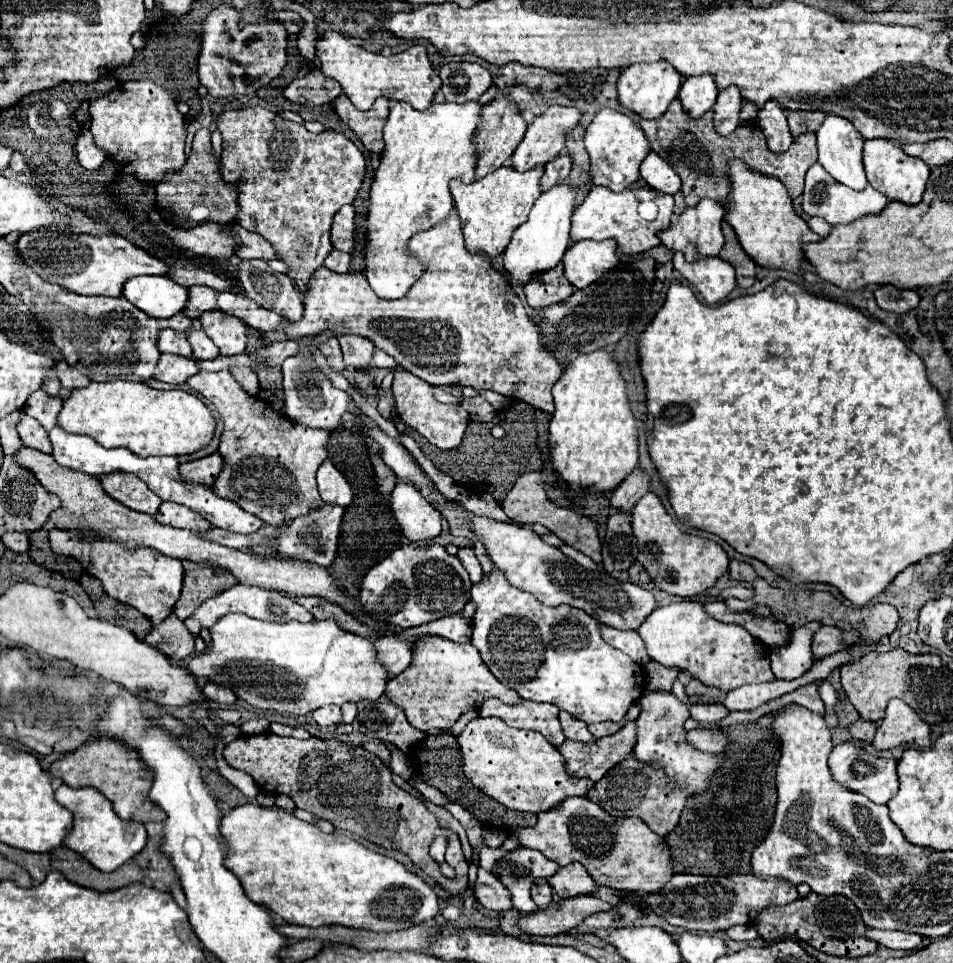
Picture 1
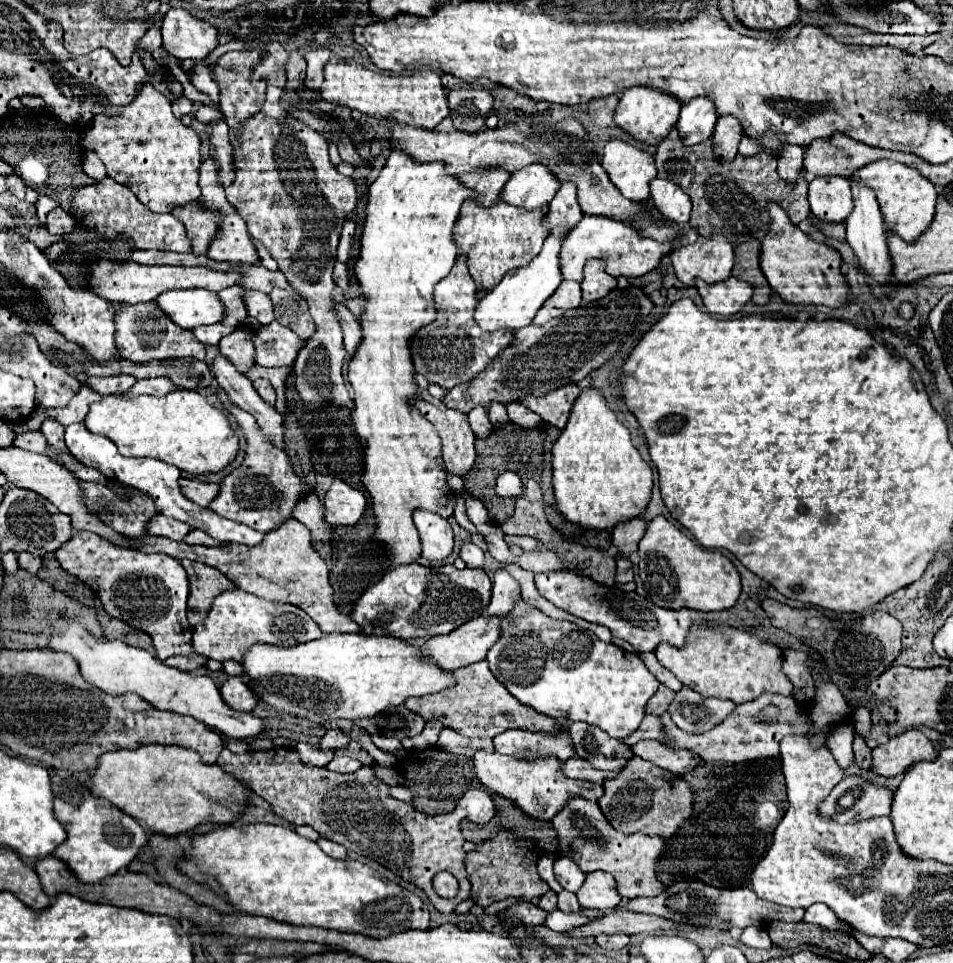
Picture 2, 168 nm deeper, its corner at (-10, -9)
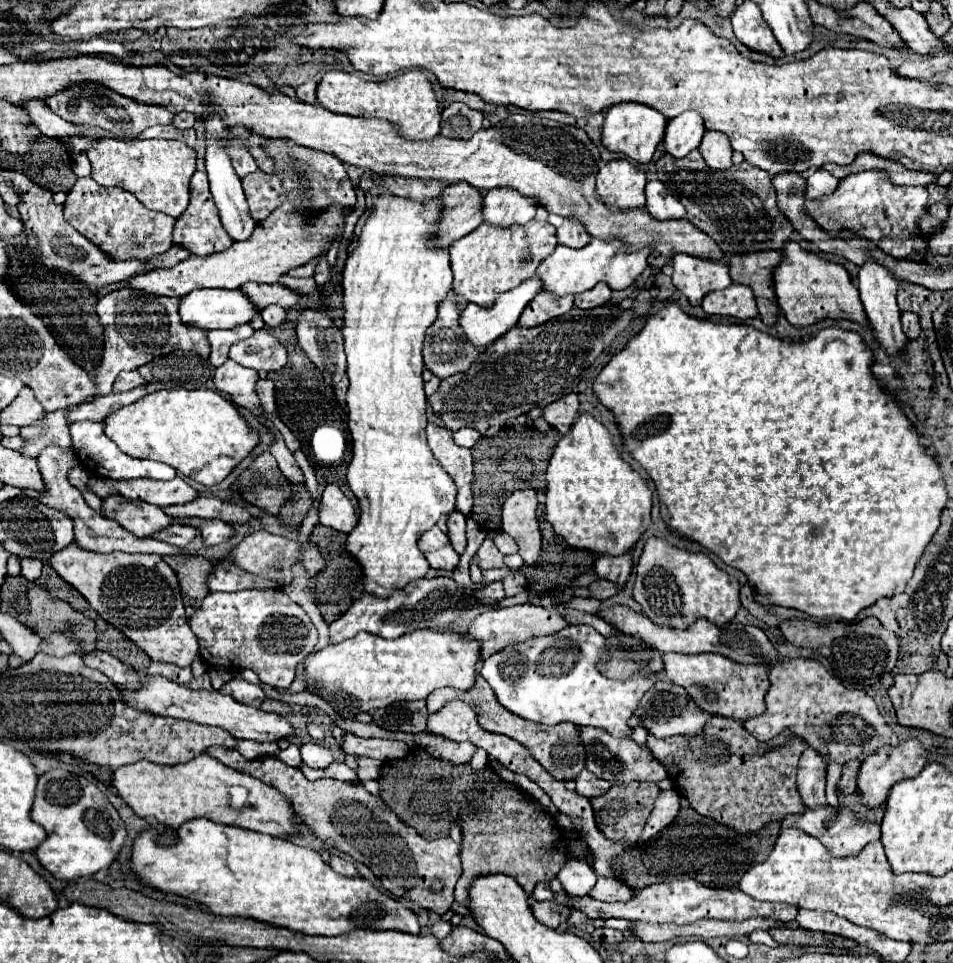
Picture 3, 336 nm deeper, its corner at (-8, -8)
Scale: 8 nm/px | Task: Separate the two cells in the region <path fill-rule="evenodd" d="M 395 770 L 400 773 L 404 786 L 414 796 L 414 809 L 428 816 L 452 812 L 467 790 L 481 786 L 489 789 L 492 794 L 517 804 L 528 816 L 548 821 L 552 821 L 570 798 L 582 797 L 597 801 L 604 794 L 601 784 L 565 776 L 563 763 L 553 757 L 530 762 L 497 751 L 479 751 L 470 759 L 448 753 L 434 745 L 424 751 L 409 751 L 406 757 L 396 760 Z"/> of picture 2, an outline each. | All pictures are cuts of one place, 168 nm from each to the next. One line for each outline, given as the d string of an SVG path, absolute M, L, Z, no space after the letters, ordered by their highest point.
M437 745L424 751L409 751L406 757L396 760L395 770L400 773L404 786L414 796L414 809L428 816L452 812L467 790L482 786L477 780L473 759L448 753Z
M479 751L473 761L477 780L485 789L517 804L520 810L532 818L552 821L570 798L582 797L597 801L604 794L601 784L565 776L563 763L553 757L530 762L519 756L502 755L497 751Z

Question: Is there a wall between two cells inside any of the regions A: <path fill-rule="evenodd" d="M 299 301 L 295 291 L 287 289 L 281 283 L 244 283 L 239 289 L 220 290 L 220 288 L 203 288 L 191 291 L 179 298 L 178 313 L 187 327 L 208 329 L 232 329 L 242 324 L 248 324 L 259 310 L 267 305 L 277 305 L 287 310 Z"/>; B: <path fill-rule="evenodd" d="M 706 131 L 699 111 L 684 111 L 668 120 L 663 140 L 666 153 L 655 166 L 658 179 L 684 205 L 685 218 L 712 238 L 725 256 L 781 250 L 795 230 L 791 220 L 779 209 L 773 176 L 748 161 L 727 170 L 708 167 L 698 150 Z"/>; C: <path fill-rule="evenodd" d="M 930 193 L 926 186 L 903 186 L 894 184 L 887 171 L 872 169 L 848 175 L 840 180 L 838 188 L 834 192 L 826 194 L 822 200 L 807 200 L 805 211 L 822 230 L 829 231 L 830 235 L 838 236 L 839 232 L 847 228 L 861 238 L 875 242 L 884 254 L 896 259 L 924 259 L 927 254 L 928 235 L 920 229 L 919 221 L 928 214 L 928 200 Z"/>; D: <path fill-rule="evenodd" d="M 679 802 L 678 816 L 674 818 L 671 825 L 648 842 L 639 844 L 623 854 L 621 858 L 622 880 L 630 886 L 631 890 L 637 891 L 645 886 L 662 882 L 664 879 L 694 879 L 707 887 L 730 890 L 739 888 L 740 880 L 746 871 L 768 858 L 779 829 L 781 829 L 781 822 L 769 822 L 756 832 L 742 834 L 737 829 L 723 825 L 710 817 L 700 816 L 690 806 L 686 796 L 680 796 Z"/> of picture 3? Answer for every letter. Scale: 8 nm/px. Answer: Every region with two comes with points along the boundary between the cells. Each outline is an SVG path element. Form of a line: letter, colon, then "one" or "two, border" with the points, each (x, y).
A: two, border (239, 289), (249, 299), (259, 309)
B: two, border (697, 149), (695, 148), (679, 158), (666, 152)
C: one
D: one

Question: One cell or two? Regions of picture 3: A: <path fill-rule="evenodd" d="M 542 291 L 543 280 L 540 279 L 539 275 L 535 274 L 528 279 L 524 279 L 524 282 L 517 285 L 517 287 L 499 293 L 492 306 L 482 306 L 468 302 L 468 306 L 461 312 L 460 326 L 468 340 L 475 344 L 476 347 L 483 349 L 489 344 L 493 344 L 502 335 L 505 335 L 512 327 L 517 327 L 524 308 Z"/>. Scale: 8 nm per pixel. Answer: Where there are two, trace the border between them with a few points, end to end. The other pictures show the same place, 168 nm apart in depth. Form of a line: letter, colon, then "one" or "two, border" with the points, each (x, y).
A: one

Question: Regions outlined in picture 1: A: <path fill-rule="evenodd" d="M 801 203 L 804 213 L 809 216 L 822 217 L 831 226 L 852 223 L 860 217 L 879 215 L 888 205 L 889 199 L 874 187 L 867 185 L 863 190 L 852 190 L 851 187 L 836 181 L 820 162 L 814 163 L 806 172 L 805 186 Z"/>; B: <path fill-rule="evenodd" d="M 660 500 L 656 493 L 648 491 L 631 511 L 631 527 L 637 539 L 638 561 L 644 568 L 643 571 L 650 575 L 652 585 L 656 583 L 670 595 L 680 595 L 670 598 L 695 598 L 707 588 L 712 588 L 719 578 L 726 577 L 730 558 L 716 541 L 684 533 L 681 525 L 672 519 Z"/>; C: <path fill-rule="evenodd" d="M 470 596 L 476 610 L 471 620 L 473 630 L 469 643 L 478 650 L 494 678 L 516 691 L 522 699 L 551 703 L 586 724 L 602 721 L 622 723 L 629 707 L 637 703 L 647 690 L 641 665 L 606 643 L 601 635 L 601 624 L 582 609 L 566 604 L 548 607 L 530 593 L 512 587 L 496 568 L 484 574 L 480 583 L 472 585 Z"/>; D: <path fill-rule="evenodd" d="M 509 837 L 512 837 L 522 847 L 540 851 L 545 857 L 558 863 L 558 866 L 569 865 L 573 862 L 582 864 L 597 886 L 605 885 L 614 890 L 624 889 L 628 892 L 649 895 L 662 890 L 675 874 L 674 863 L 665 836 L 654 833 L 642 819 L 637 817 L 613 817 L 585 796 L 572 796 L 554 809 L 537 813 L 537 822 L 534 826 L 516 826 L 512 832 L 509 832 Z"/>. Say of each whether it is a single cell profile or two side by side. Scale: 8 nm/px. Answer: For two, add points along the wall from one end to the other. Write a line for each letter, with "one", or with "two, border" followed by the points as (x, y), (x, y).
A: one
B: one
C: one
D: one

